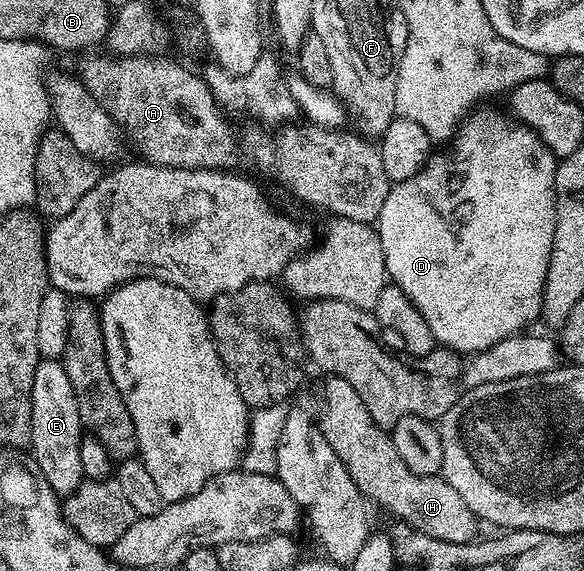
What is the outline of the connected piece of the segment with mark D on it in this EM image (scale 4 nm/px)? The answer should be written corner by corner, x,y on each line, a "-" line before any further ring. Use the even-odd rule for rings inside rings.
478,106
467,115
458,125
448,146
443,152
435,151
426,159
425,166
412,178
397,181
391,187
388,198
384,198
384,207
380,210
376,227
378,237
384,250
387,277
393,287
399,288
402,295
409,300
410,305
417,310
428,322
428,330
439,345
445,346
451,352
459,354
473,354
488,350
488,346
496,346
509,336
519,335
530,323
536,321
542,314
542,295
544,282
548,274
548,262
552,254
552,238
556,230
556,210
554,209
554,183
559,161
552,154
552,150
526,124
520,124
505,111
497,112
494,108

